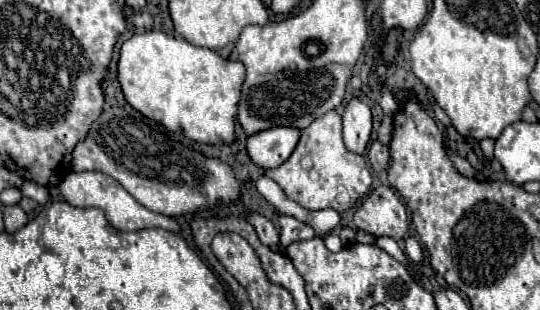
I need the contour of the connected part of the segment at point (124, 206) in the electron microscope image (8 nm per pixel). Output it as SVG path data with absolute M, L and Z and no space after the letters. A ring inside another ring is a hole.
M72 171L72 173L68 173L64 177L64 181L60 183L60 193L74 207L98 207L98 209L102 209L106 213L108 223L118 231L136 231L136 229L144 229L144 227L162 227L166 231L178 231L176 221L164 221L164 215L148 211L124 187L120 187L120 183L116 183L116 179L112 179L104 173L98 173L98 171L86 171L86 173L74 173Z

